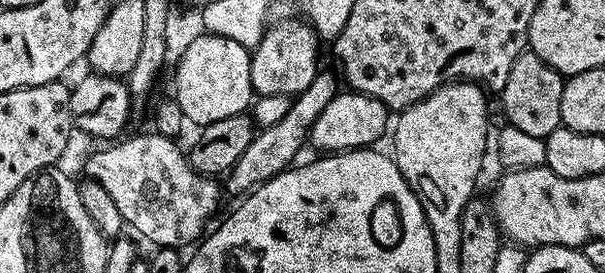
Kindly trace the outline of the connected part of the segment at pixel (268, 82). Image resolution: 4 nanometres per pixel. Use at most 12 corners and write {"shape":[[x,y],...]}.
{"shape":[[278,20],[250,53],[258,96],[299,96],[320,71],[320,37]]}

